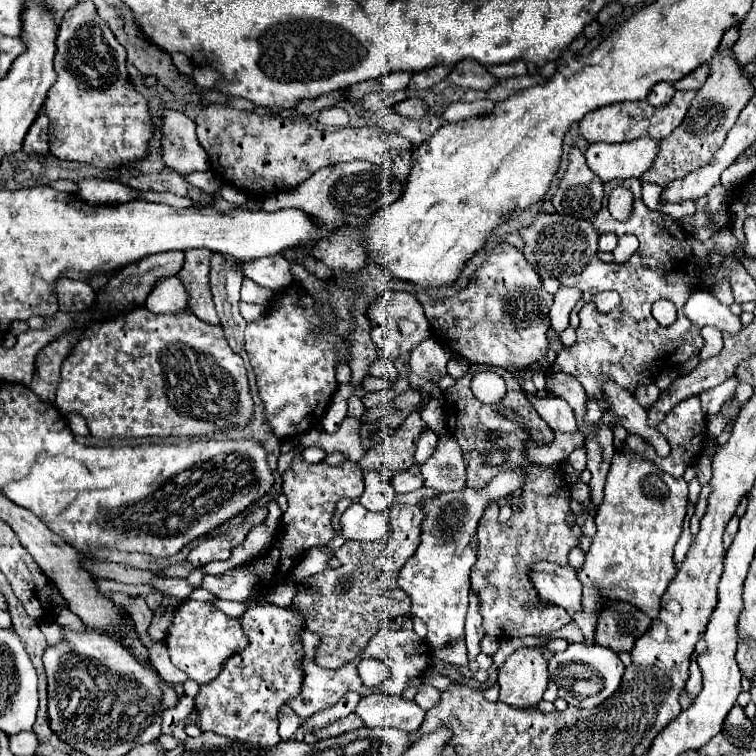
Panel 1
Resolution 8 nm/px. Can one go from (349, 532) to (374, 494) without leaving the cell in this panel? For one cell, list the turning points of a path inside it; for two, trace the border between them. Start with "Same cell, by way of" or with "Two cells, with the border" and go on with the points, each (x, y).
Two cells, with the border (358, 500), (365, 508), (367, 508), (367, 510), (373, 512), (388, 513)

